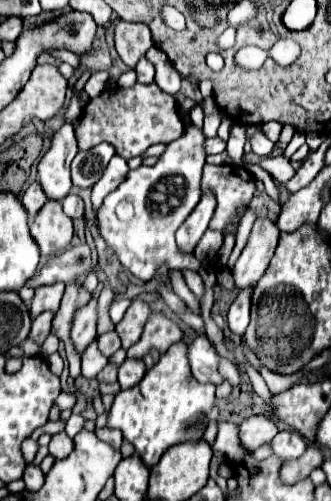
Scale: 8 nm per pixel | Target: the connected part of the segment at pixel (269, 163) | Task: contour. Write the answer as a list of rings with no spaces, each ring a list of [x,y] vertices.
[[[272,156],[272,158],[264,158],[258,162],[260,168],[264,168],[268,174],[272,174],[272,178],[276,178],[280,184],[288,182],[288,178],[294,176],[294,168],[290,166],[290,162],[284,156]]]

